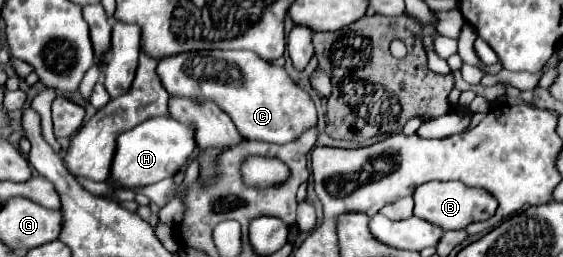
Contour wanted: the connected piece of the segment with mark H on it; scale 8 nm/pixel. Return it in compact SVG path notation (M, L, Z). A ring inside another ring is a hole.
M171 116L149 118L117 138L117 148L115 148L109 178L111 182L119 184L123 190L145 188L149 184L173 176L179 168L185 166L193 150L195 150L195 140L191 136L191 128L179 124Z

